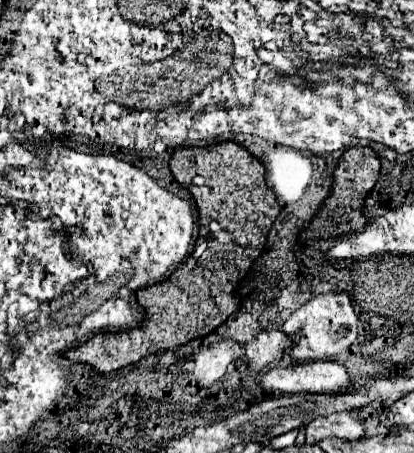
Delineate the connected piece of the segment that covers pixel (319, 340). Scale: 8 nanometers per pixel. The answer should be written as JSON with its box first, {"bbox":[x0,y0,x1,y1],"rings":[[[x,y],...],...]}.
{"bbox":[284,293,358,361],"rings":[[[322,293],[312,297],[310,301],[306,301],[302,307],[298,307],[286,321],[284,321],[284,331],[288,335],[300,333],[300,339],[294,343],[290,355],[296,361],[328,361],[332,357],[336,357],[338,353],[346,351],[354,339],[356,339],[356,331],[358,331],[358,317],[356,311],[352,307],[352,301],[348,297],[348,293]]]}

